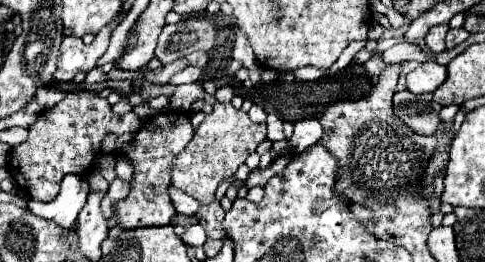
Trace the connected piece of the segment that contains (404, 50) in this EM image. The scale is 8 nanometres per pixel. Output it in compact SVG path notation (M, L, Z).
M401 42L401 44L395 44L395 46L391 46L389 50L385 50L381 56L383 56L383 60L385 60L387 64L401 64L401 62L407 62L407 60L427 62L427 60L437 58L439 54L435 54L435 52L423 52L417 44Z

